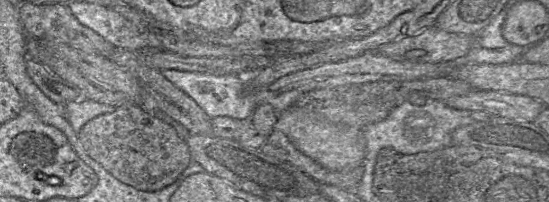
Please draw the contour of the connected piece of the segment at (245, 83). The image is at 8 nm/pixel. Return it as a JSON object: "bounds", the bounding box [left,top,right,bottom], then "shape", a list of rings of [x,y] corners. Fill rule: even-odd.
{"bounds":[161,69,263,121],"shape":[[[176,69],[161,70],[165,78],[192,98],[211,118],[227,116],[247,121],[255,112],[256,107],[263,101],[263,93],[261,91],[251,90],[251,78],[258,72],[259,70],[251,70],[240,74],[219,76],[205,72],[190,72]]]}

